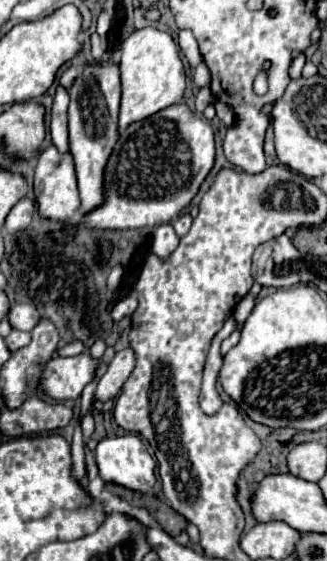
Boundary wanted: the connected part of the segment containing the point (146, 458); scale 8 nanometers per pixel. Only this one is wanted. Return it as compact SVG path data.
M133 433L101 439L95 447L95 461L99 465L99 475L103 477L103 481L117 483L117 485L123 485L127 489L141 491L141 493L151 491L151 487L155 483L155 461L147 453L141 439Z

